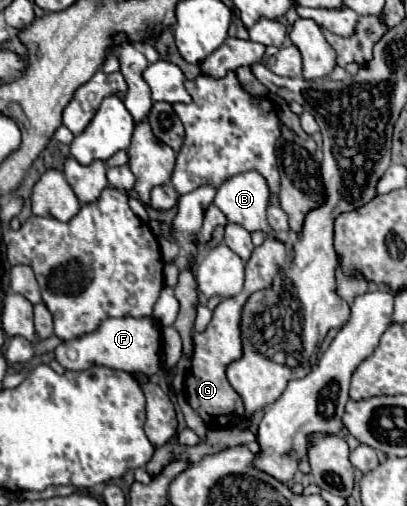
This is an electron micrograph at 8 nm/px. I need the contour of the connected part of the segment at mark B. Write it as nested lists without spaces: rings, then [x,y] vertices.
[[[243,172],[223,182],[213,204],[229,222],[247,228],[247,232],[263,232],[267,238],[281,238],[267,224],[265,208],[269,204],[269,188],[259,172]]]

